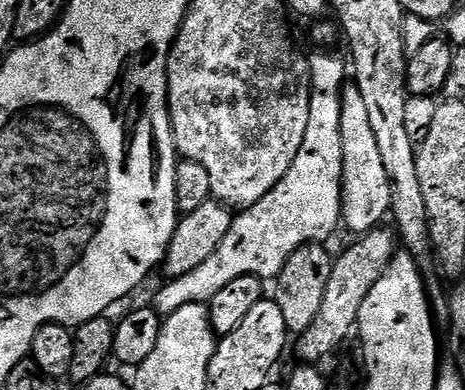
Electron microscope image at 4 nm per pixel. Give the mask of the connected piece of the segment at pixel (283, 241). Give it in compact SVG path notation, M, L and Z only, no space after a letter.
M332 53L311 54L310 119L306 123L302 147L298 147L298 155L294 155L294 163L290 163L286 175L266 196L258 199L258 203L233 216L230 231L226 231L216 253L210 255L206 264L194 267L194 271L186 275L171 278L164 283L168 285L157 291L150 305L161 318L195 301L207 302L218 295L222 286L239 277L275 279L286 259L290 259L298 247L327 242L327 237L335 231L342 218L344 183L344 147L340 134L340 102L346 85L344 65L346 69L346 61Z

